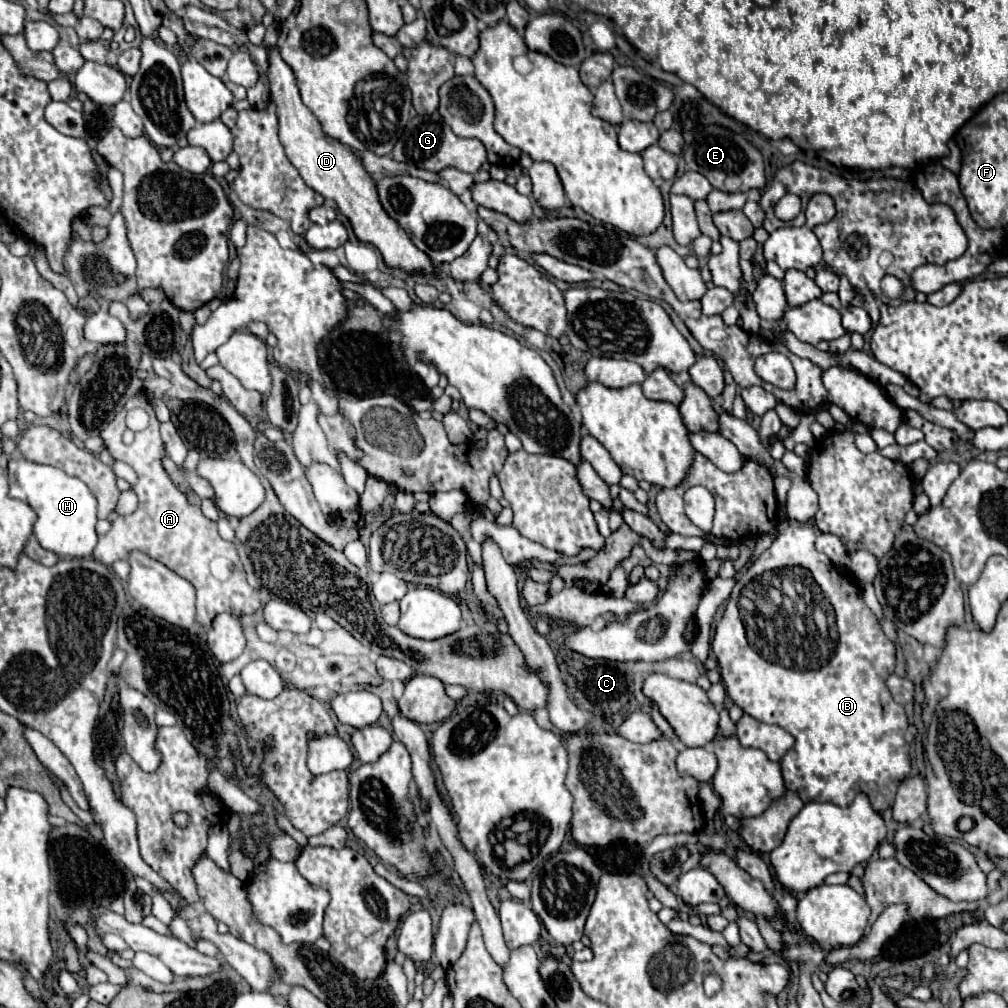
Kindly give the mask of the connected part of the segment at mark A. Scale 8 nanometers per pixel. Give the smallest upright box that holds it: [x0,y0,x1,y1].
[92,391,260,627]

